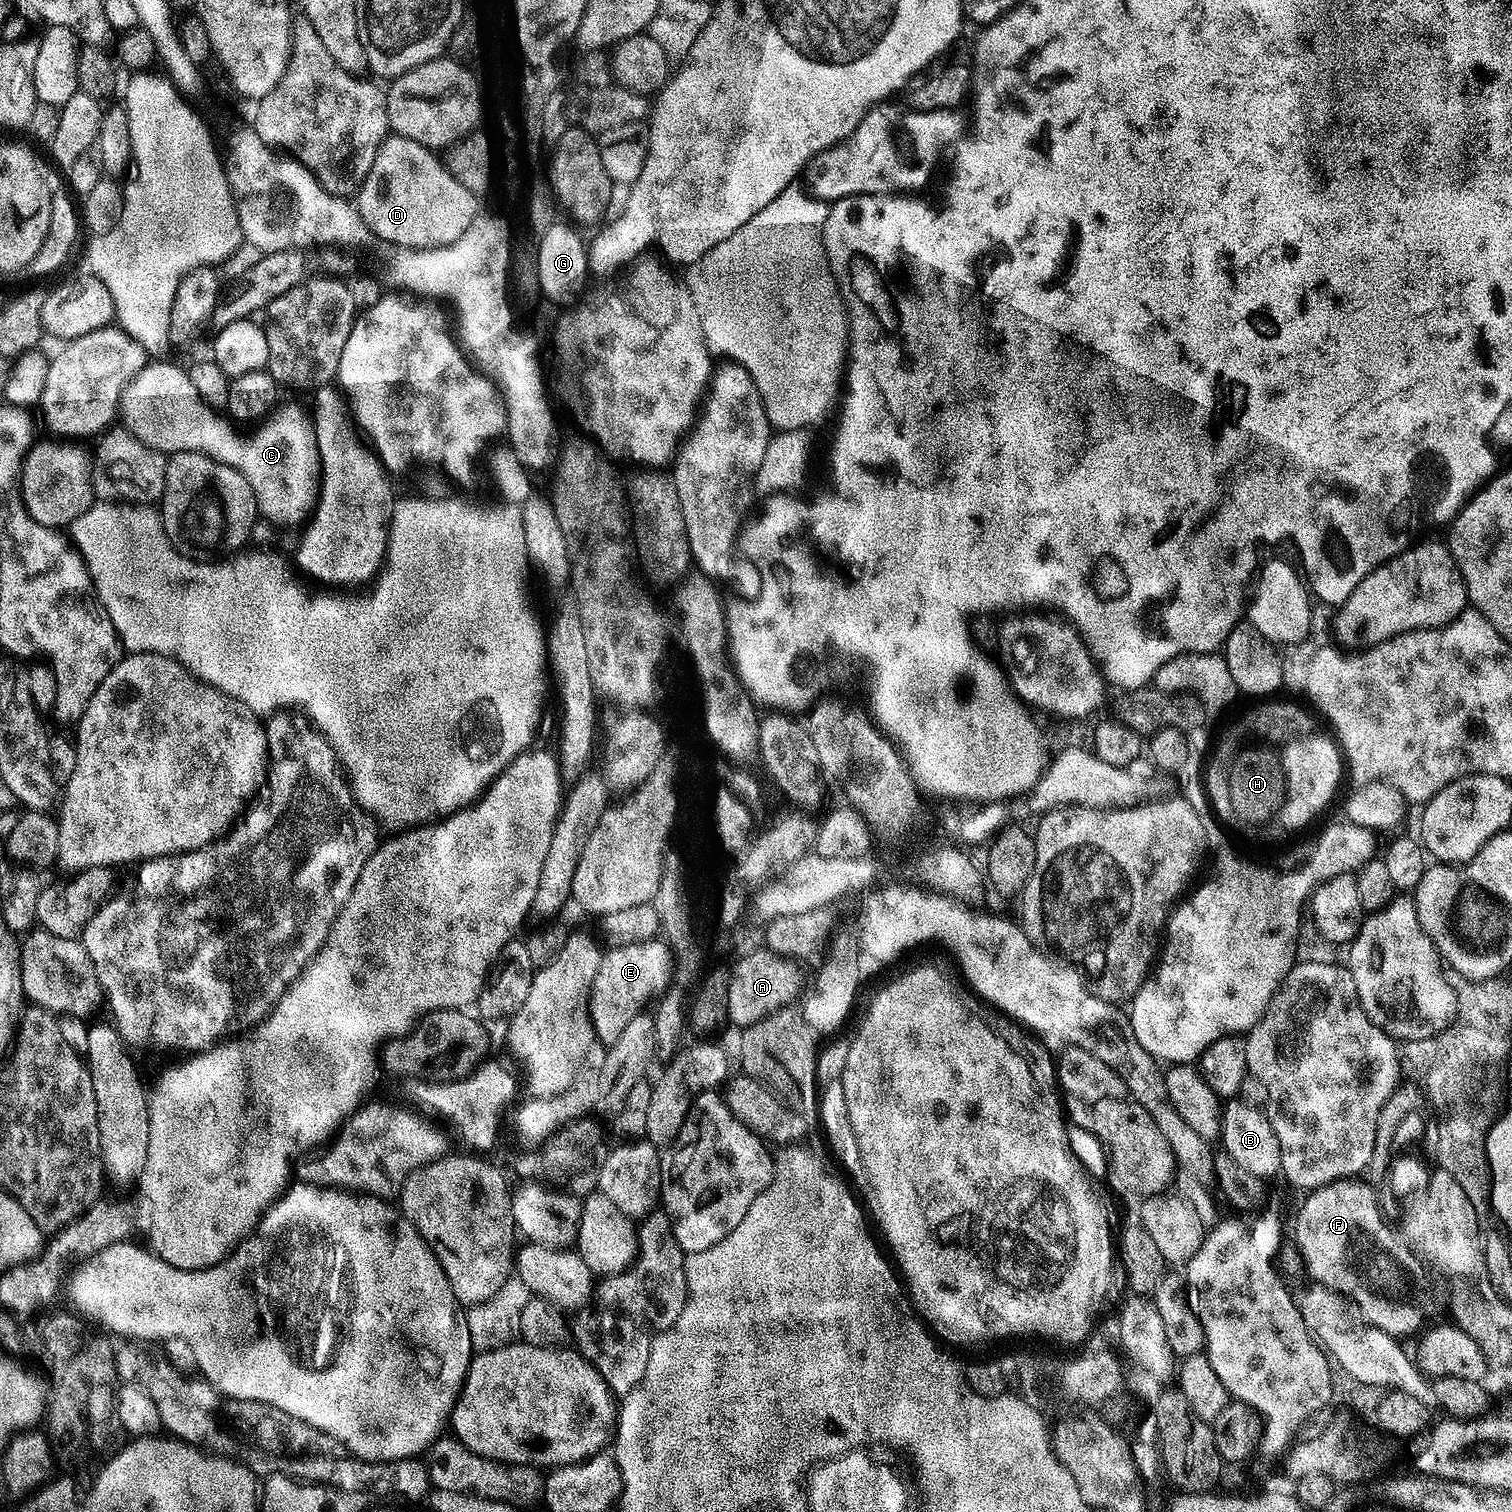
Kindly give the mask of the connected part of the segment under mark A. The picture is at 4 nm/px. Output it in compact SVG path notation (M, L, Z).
M761 946L756 952L743 953L737 960L740 961L736 969L731 969L728 977L728 1020L736 1023L737 1029L749 1028L771 1012L795 1005L801 999L806 980L804 984L804 976L799 968L801 965L795 959Z

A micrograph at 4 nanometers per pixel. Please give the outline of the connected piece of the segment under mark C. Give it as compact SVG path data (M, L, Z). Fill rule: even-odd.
M164 362L145 363L120 394L118 416L129 434L156 452L201 452L204 456L230 466L247 482L255 500L256 511L261 517L264 515L270 523L281 524L284 528L290 527L291 524L303 525L315 509L316 497L320 490L320 455L316 449L316 432L312 428L309 413L305 409L303 412L296 404L281 403L255 425L257 428L249 436L243 436L232 429L234 424L231 419L223 415L220 417L215 407L205 404L200 399L187 371L176 364L160 363Z

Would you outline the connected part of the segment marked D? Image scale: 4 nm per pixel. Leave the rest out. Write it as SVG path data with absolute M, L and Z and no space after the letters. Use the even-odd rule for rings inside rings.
M389 134L385 136L377 147L374 154L374 160L370 166L366 178L360 183L358 191L354 196L354 207L360 214L360 221L363 222L365 229L369 233L372 232L380 240L385 240L386 243L392 244L388 246L395 246L396 248L437 248L438 246L446 246L450 242L454 242L454 238L458 238L458 234L462 234L472 225L472 219L478 215L478 208L476 208L476 200L478 200L477 193L466 190L466 186L462 186L456 179L449 175L448 171L440 163L439 157L431 149L426 146L422 146L406 138L405 136L397 136L395 134Z

